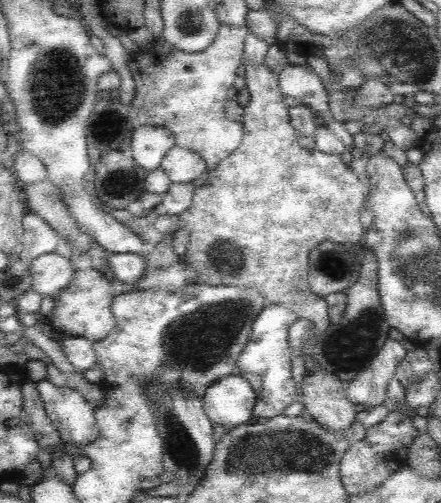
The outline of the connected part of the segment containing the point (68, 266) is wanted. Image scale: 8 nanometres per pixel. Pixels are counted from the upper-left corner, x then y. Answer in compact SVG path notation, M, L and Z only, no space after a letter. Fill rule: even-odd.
M45 252L29 261L32 289L42 296L55 296L73 280L75 269L71 261L57 252Z

